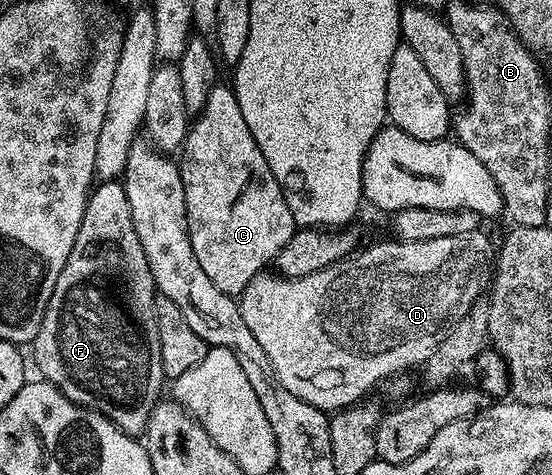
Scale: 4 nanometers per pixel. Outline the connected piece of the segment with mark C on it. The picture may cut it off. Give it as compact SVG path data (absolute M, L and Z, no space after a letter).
M228 83L214 84L207 102L190 123L179 152L179 167L187 198L191 250L195 250L207 278L223 294L240 297L241 291L276 261L279 250L293 237L295 225L291 206L287 206L263 150L251 138Z

